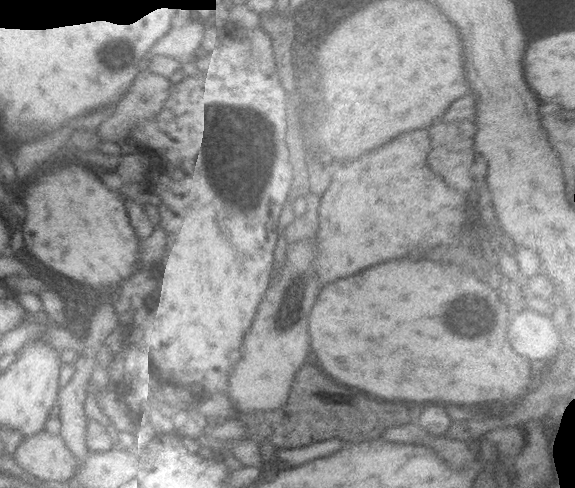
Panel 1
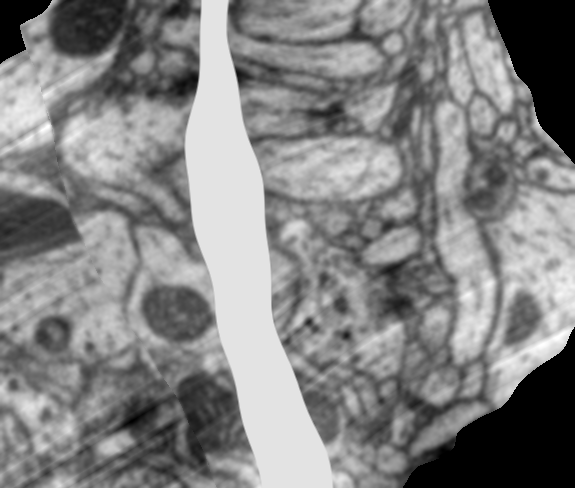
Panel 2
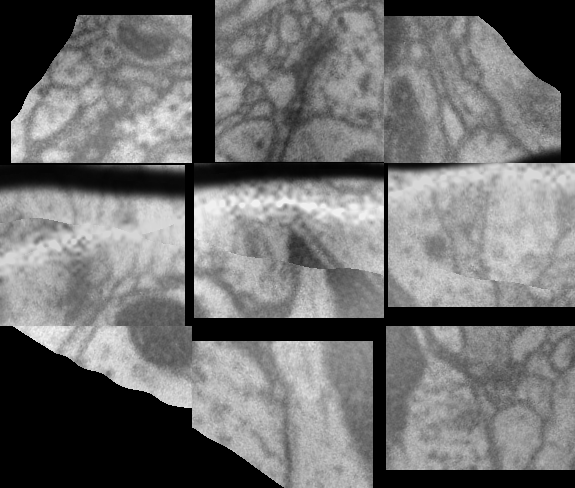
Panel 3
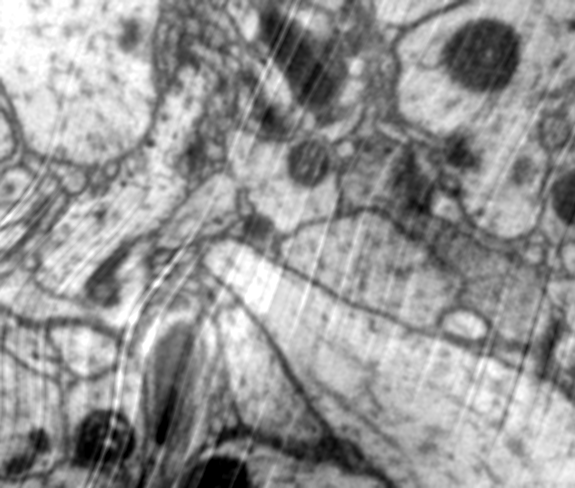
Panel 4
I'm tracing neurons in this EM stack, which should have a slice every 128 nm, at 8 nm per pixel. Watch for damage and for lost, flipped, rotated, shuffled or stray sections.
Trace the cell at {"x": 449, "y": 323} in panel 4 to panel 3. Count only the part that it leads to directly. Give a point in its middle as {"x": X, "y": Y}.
{"x": 448, "y": 334}

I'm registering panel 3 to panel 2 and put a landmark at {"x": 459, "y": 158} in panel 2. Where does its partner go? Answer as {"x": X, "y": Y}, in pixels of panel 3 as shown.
{"x": 131, "y": 71}

